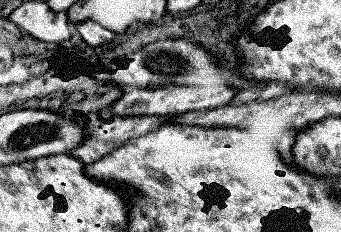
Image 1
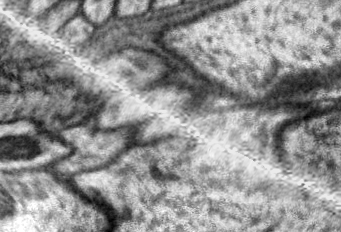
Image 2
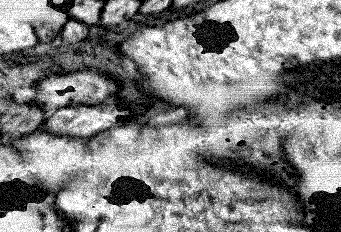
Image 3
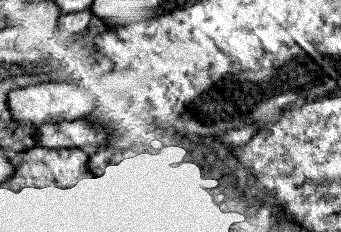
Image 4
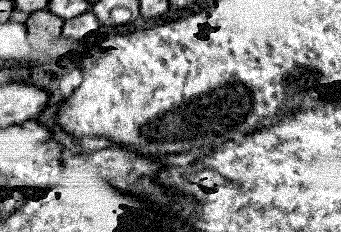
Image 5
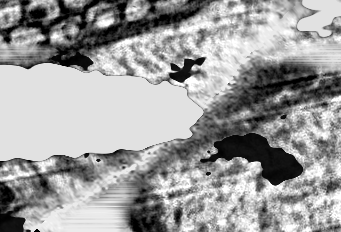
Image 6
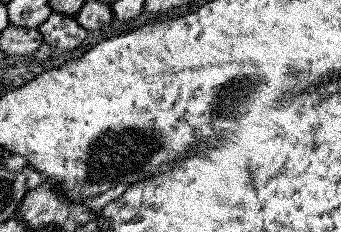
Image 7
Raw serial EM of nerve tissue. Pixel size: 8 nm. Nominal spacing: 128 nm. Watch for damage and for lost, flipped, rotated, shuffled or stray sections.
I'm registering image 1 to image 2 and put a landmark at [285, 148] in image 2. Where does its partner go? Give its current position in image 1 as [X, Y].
[293, 150]

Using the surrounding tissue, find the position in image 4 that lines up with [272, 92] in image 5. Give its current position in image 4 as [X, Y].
[265, 84]

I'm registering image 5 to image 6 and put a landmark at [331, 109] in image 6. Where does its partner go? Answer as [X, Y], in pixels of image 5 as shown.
[323, 115]

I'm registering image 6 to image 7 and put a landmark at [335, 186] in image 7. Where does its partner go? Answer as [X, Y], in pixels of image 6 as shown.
[340, 187]

